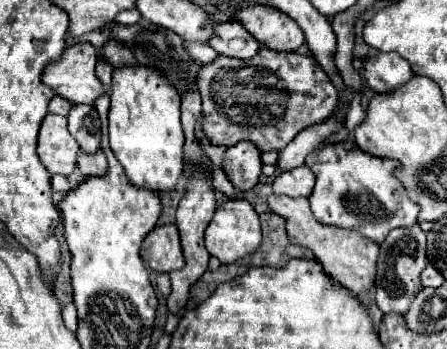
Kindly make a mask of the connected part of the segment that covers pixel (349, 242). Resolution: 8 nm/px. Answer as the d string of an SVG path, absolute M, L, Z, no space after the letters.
M269 197L269 207L271 211L283 215L287 219L287 233L293 243L309 247L317 261L321 261L323 269L337 277L337 281L353 291L355 295L365 295L375 287L375 275L377 275L377 259L379 259L379 245L373 241L365 241L359 233L353 233L349 229L339 229L333 225L321 225L311 209L309 201L305 197L299 199L289 199L289 197Z

